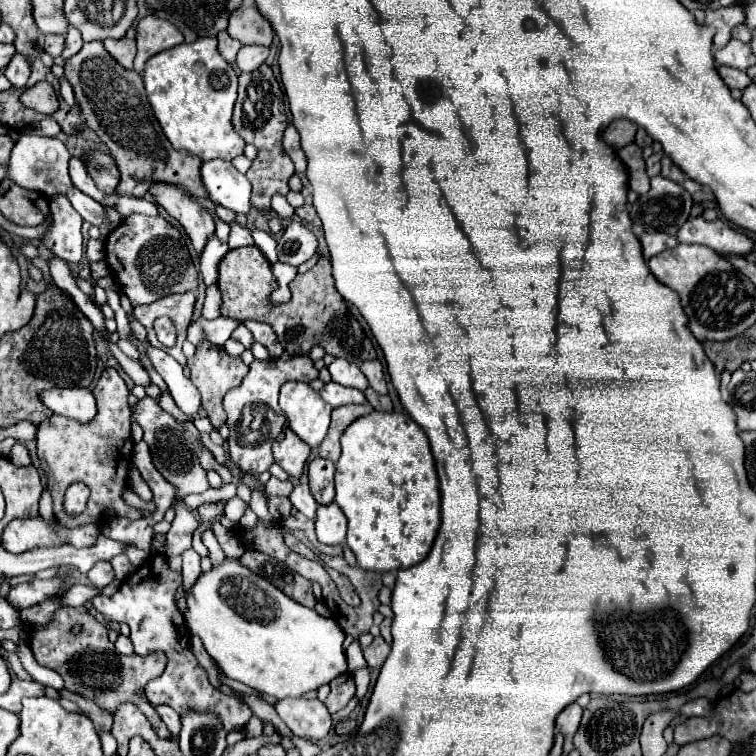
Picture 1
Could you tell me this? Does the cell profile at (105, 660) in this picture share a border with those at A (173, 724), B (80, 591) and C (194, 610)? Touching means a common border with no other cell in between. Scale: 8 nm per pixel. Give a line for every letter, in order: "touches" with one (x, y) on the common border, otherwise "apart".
A: touches (162, 721)
B: touches (72, 606)
C: apart

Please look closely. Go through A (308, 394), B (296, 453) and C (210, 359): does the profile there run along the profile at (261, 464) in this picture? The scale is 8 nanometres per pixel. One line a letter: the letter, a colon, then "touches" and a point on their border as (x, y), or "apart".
A: touches (280, 389)
B: touches (272, 451)
C: touches (228, 391)

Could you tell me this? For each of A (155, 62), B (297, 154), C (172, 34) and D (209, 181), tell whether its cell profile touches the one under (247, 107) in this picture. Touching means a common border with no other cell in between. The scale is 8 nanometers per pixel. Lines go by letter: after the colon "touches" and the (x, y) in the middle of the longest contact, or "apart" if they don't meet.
A: touches (232, 113)
B: touches (286, 152)
C: apart
D: touches (251, 189)

